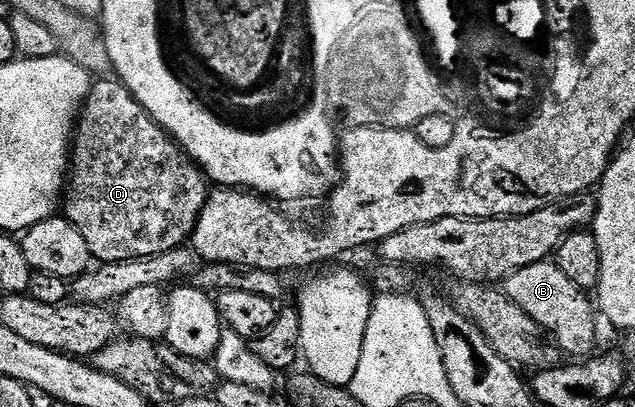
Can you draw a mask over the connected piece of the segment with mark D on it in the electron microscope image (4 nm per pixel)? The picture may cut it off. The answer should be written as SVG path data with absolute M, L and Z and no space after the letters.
M99 78L92 83L91 93L83 103L73 133L69 179L61 208L66 220L81 230L81 238L85 238L85 246L89 246L96 261L112 264L160 256L174 248L184 247L190 241L199 217L197 210L207 201L209 184L202 171L195 170L190 176L186 163L188 161L181 155L179 145L135 101L135 95L123 83L115 78Z

